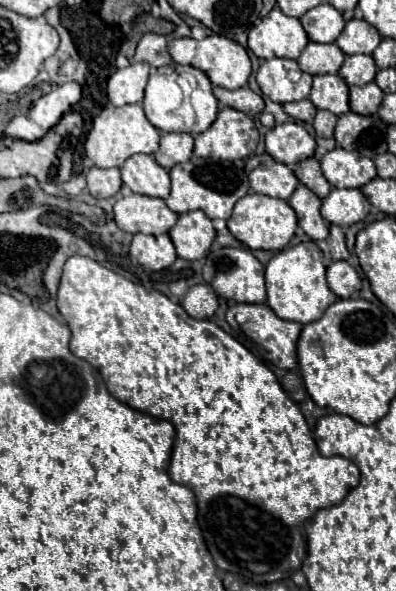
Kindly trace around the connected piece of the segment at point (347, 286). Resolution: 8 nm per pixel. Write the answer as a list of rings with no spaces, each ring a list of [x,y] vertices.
[[[333,261],[327,267],[327,285],[337,297],[347,299],[361,289],[361,279],[347,261]]]

